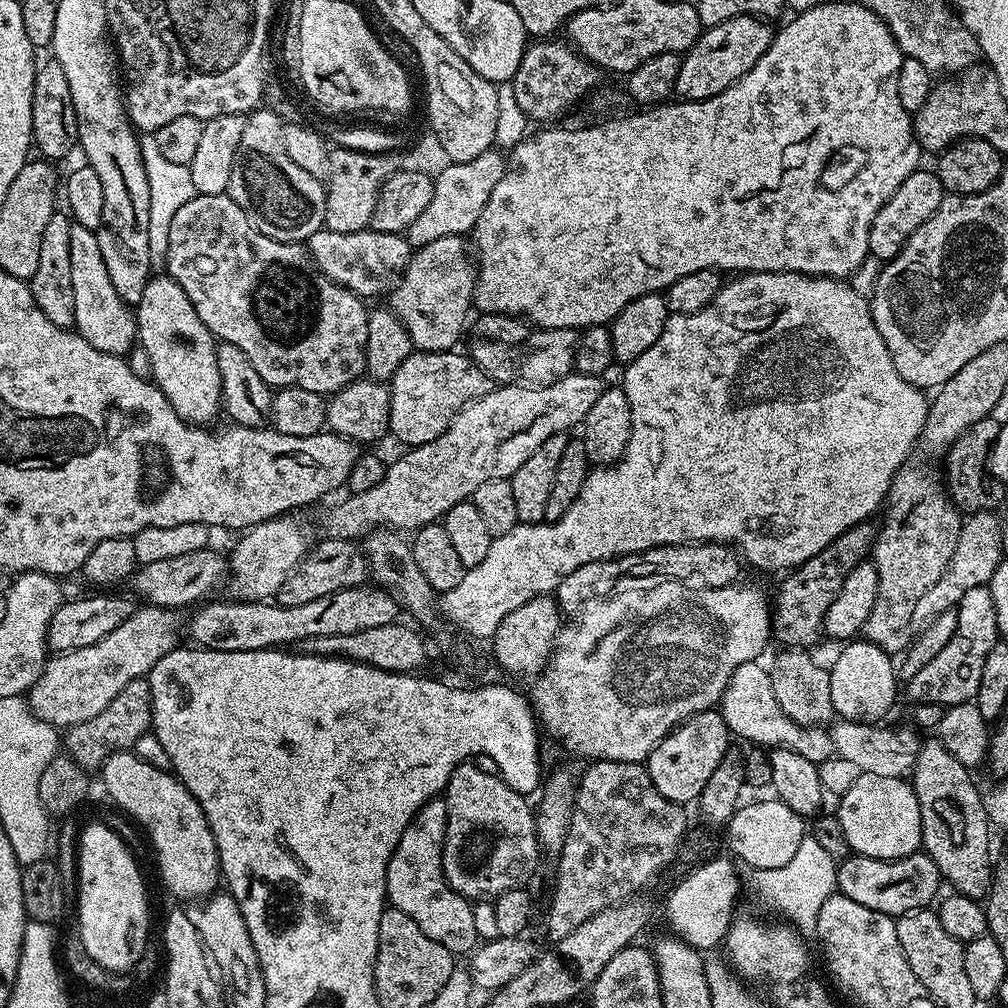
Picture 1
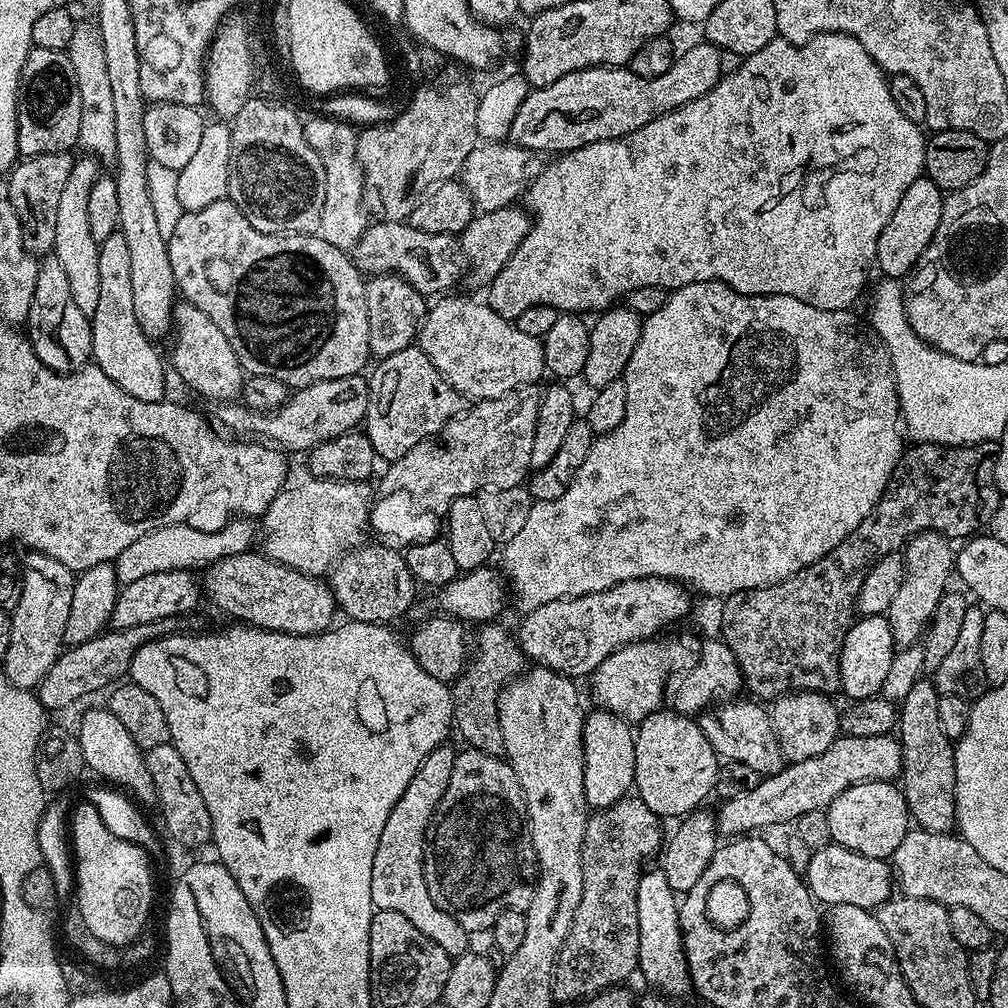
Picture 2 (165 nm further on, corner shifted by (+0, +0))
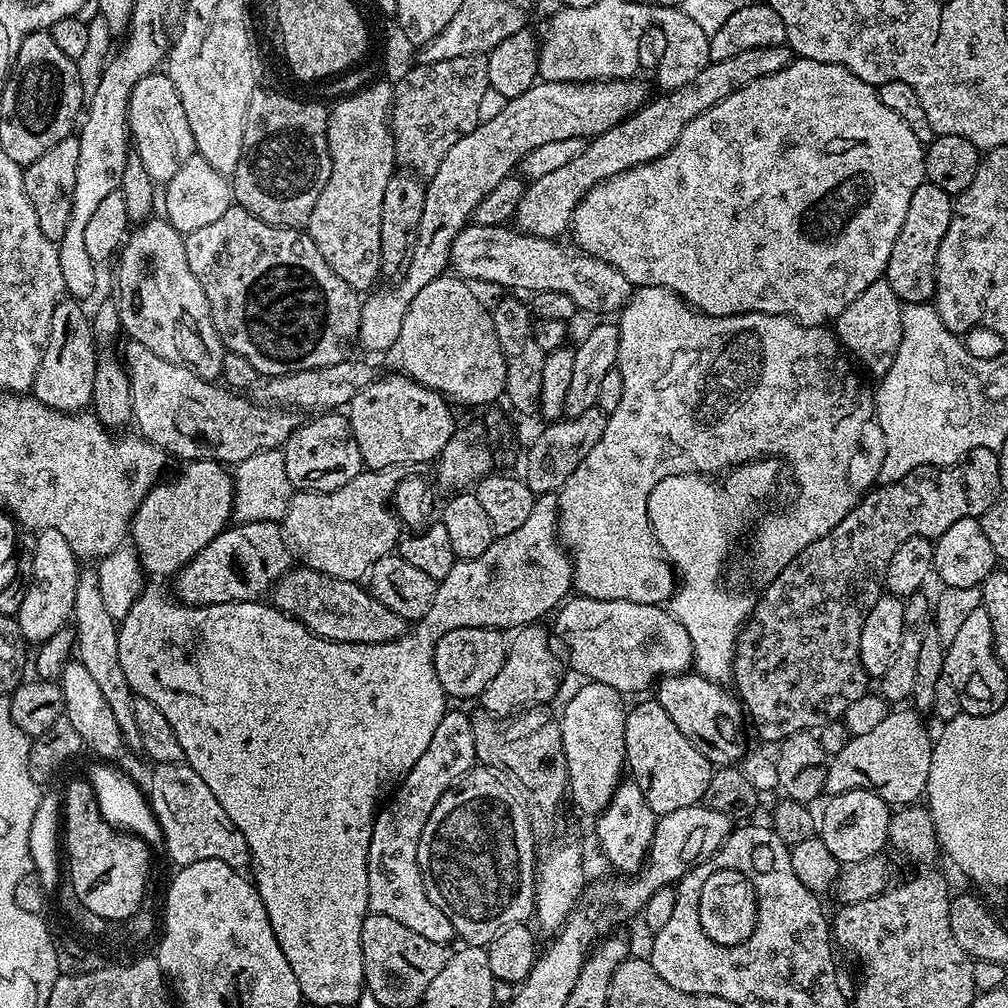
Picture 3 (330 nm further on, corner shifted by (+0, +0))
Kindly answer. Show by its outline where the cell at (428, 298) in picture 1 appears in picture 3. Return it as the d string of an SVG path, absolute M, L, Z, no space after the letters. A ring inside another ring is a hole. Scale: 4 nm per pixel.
M782 43L774 46L757 46L755 50L745 50L743 54L734 54L734 58L709 62L706 70L702 70L702 74L698 74L698 78L694 78L694 82L686 82L686 86L665 91L660 94L664 96L658 97L657 100L656 97L649 99L643 108L632 113L618 126L611 128L609 132L591 137L590 142L585 143L582 154L578 154L578 158L566 162L566 166L561 166L559 170L554 170L542 178L531 181L525 187L524 194L516 207L515 227L526 235L534 235L538 238L556 240L562 237L560 235L563 232L565 235L569 231L576 207L591 188L598 186L603 180L609 180L626 170L636 168L639 164L645 164L654 158L662 158L674 146L674 142L678 142L682 130L690 122L694 122L694 118L698 118L698 114L710 110L710 106L722 102L722 98L734 94L734 90L742 90L742 86L746 86L758 78L766 78L770 74L776 74L792 59L794 59L792 49L788 47L787 43Z

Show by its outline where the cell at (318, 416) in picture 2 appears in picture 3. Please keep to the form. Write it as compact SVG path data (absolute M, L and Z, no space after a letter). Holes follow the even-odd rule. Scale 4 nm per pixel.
M128 342L124 348L124 356L122 352L122 363L128 369L132 420L140 427L137 428L139 435L149 440L151 444L164 449L169 457L181 456L184 462L215 460L218 464L234 466L250 458L250 454L258 454L271 448L283 449L292 431L298 427L295 411L269 406L255 399L247 400L249 398L247 395L237 394L211 380L198 378L198 374L174 362L166 362L166 358L158 358L154 350L146 350L146 346L141 344Z

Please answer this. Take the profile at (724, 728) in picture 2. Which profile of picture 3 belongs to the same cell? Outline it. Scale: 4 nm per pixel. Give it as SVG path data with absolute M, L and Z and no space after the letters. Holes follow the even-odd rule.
M673 674L665 676L655 685L654 699L670 714L674 726L714 766L732 766L743 761L746 713L737 697L719 683L699 674Z

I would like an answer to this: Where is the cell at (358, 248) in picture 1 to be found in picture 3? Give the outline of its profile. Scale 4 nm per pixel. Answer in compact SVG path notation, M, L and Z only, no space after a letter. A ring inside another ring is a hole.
M475 222L463 228L457 234L451 246L451 258L449 260L451 269L461 279L470 282L488 282L514 290L530 290L529 293L554 292L566 294L574 302L574 306L581 313L589 312L592 318L612 318L621 312L632 299L634 285L628 281L626 274L622 274L614 266L602 262L593 256L585 256L579 250L571 247L562 248L559 241L538 238L534 235L526 235L519 229L500 225L482 226Z

